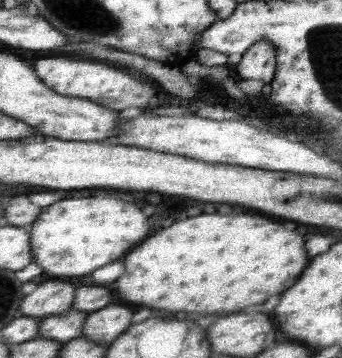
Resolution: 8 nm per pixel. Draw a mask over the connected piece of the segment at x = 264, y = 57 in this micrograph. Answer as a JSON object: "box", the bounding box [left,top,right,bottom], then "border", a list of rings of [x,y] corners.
{"box":[237,39,278,84],"border":[[[264,39],[237,58],[237,74],[241,79],[260,79],[272,84],[277,79],[278,51],[272,41]]]}

